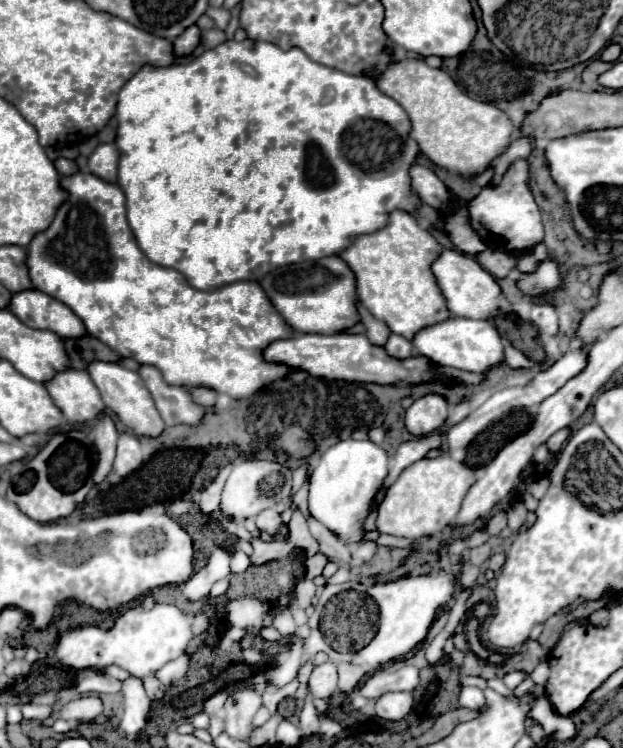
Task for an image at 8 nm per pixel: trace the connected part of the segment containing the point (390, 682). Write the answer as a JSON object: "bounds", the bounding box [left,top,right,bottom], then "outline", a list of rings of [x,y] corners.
{"bounds":[360,666,420,700],"outline":[[[400,666],[396,670],[378,670],[374,676],[368,678],[368,682],[360,690],[370,690],[370,700],[380,698],[386,692],[404,690],[414,692],[420,684],[420,670],[416,666]]]}

